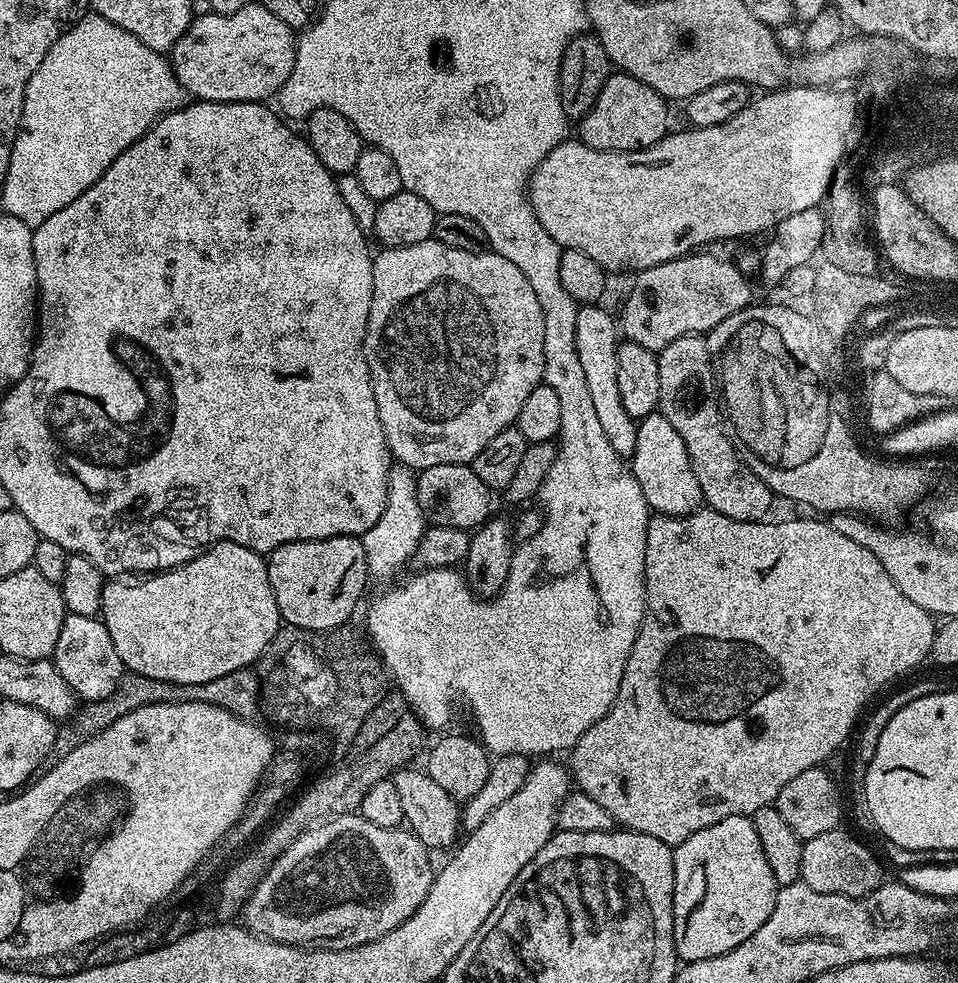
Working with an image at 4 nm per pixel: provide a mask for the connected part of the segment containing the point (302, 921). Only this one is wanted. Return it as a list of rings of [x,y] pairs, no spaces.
[[[358,814],[309,827],[258,882],[242,913],[249,932],[296,948],[353,948],[394,930],[422,906],[434,879],[430,850],[407,827],[374,826]]]

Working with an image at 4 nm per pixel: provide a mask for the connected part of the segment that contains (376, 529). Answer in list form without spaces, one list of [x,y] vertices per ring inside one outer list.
[[[403,466],[393,467],[388,473],[388,493],[386,494],[386,510],[382,510],[382,518],[370,526],[363,534],[366,562],[369,573],[376,576],[392,576],[404,563],[416,555],[416,547],[424,538],[426,521],[422,514],[422,506],[418,506],[416,497],[417,473]]]

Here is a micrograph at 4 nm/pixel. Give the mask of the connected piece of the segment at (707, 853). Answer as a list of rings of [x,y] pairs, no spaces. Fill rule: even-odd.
[[[731,816],[690,834],[686,842],[674,848],[674,894],[672,895],[672,913],[674,914],[674,942],[676,954],[681,961],[705,960],[726,954],[734,950],[774,910],[778,885],[766,854],[762,854],[762,842],[758,842],[758,830],[754,830],[751,816]]]

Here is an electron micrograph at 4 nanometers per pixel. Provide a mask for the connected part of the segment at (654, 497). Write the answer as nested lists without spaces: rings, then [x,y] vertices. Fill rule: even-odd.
[[[659,414],[644,417],[636,425],[638,442],[634,442],[634,454],[630,467],[649,509],[661,516],[688,516],[701,507],[704,495],[694,478],[690,454],[686,454],[686,442],[678,435],[678,430],[666,422]]]

